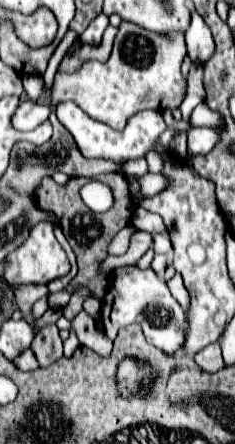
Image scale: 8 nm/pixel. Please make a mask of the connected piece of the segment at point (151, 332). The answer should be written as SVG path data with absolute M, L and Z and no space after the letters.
M136 265L116 269L116 271L114 271L114 277L112 277L112 283L110 283L110 287L108 287L108 293L106 293L104 301L102 301L102 321L104 321L104 319L106 319L106 325L104 325L106 329L108 329L110 325L118 325L116 329L120 329L122 325L126 325L126 319L128 319L128 323L140 323L146 341L148 341L150 345L162 349L166 355L178 353L178 351L182 349L182 345L184 345L184 339L186 339L186 311L184 311L184 309L180 307L180 303L172 297L166 281L160 279L160 277L154 273L154 269L144 269L144 271L142 271L142 269L138 269Z

